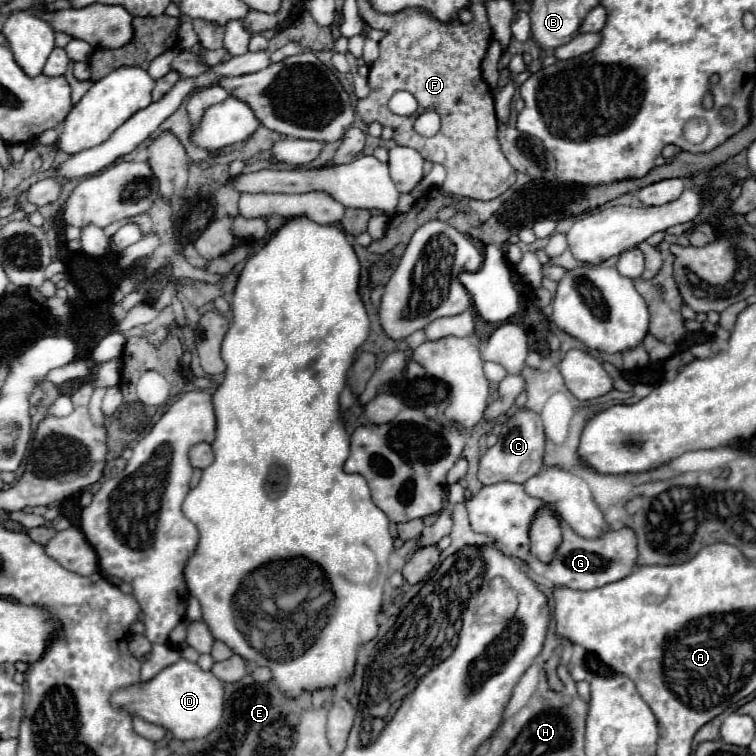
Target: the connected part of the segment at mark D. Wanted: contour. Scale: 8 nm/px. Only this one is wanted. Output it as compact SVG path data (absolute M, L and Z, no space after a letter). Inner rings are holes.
M180 659L162 669L152 681L114 693L112 705L126 709L132 715L140 715L150 723L162 725L178 739L198 739L206 737L206 733L212 733L220 725L224 713L224 683L210 671L202 671L196 663Z

